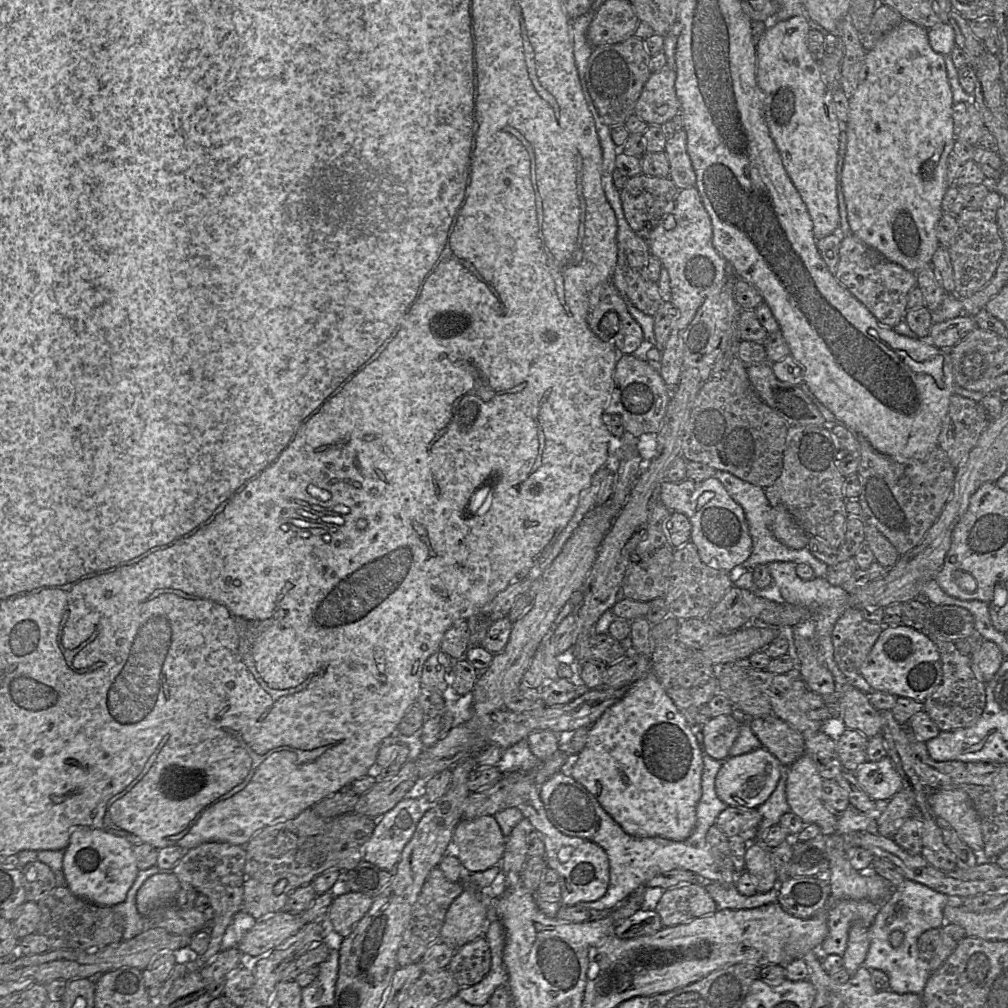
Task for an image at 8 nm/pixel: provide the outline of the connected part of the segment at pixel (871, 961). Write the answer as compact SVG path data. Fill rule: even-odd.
M906 879L893 889L890 897L885 901L843 899L832 902L828 906L828 935L818 948L818 953L822 956L830 954L842 956L847 946L850 926L855 921L861 921L866 927L869 927L868 933L870 940L869 949L863 966L870 970L879 969L885 972L889 977L889 989L893 992L898 994L915 993L921 995L930 976L930 970L928 961L919 956L917 941L923 932L929 929L940 929L943 924L946 923L943 909L948 903L949 897L947 895L918 882ZM895 930L903 933L903 941L898 947L893 947L889 942L889 936Z

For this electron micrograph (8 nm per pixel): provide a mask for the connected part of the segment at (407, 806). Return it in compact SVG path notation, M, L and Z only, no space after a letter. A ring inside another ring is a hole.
M403 798L377 821L369 840L362 846L362 860L393 872L405 845L425 814L426 804Z

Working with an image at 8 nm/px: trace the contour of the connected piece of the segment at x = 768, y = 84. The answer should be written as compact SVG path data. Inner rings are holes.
M794 16L787 20L770 22L770 20L765 20L767 29L756 41L756 75L757 82L760 89L765 94L765 116L766 122L769 128L770 136L772 137L782 159L783 166L791 179L796 190L800 194L803 202L806 205L807 211L813 222L813 233L816 240L824 238L830 234L835 233L839 229L840 215L838 209L838 198L837 198L837 162L838 162L838 151L840 146L840 133L841 124L834 112L833 101L832 101L832 89L828 86L822 77L819 62L816 61L807 47L808 32L811 29L808 19L804 16Z

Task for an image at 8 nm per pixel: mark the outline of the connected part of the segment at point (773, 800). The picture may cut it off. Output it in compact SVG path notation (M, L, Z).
M782 764L780 765L781 776L775 790L769 798L757 808L761 816L761 821L756 840L763 841L768 829L772 825L779 824L780 817L790 811L785 792L788 767L789 766L783 766Z

